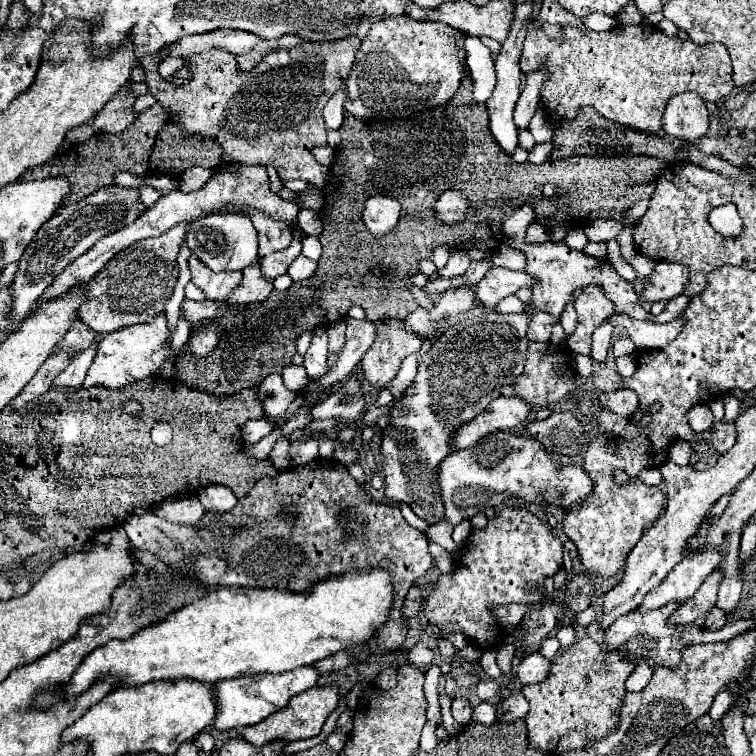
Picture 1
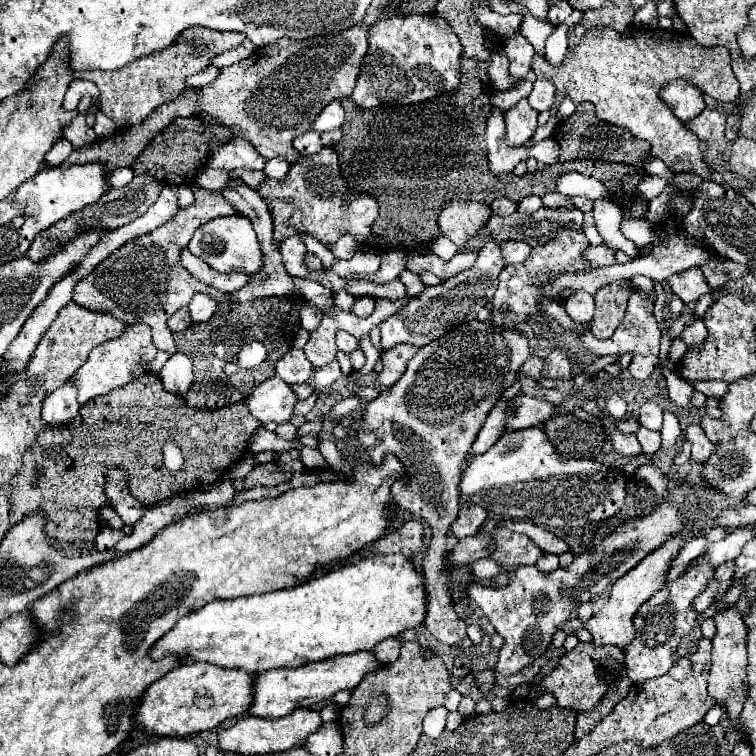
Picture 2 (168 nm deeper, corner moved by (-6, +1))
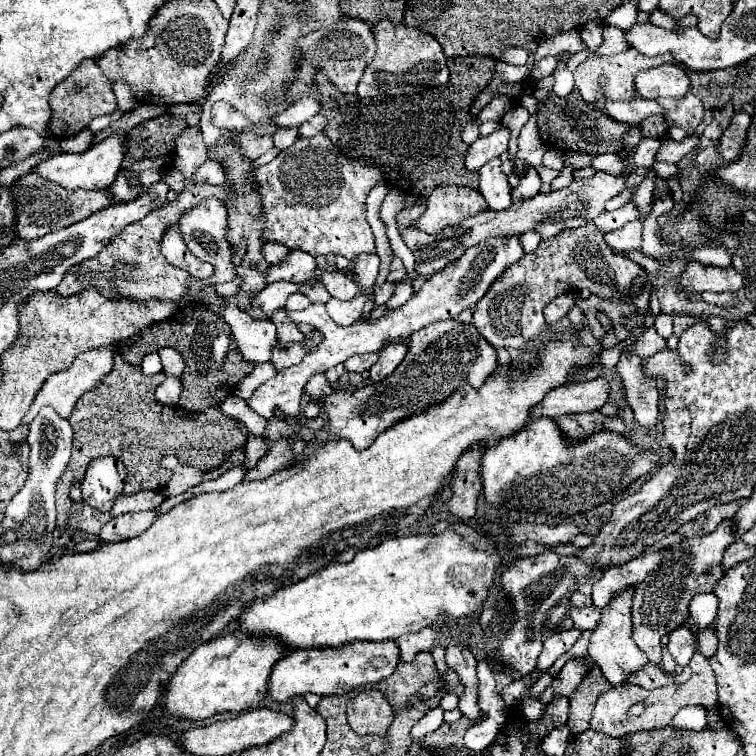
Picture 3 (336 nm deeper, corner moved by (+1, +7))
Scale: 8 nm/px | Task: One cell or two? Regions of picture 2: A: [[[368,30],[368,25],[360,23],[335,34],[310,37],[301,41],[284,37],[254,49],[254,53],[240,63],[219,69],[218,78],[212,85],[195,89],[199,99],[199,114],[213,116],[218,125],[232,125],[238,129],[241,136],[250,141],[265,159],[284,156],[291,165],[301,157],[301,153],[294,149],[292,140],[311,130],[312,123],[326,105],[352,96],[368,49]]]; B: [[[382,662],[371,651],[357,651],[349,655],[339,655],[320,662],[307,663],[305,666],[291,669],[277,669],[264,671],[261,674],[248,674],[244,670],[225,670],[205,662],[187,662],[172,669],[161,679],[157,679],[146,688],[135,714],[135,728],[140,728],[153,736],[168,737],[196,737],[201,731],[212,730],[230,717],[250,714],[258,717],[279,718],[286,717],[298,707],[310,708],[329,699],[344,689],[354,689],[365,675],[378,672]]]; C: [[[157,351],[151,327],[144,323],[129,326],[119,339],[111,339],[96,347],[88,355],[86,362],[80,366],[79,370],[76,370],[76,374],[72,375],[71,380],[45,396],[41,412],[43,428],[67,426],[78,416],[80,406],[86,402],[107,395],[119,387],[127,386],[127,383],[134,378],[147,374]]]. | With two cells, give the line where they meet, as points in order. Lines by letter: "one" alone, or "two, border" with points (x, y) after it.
A: one
B: two, border (256, 674), (253, 684), (254, 696), (247, 713)
C: two, border (70, 381), (75, 385), (76, 400), (81, 405)

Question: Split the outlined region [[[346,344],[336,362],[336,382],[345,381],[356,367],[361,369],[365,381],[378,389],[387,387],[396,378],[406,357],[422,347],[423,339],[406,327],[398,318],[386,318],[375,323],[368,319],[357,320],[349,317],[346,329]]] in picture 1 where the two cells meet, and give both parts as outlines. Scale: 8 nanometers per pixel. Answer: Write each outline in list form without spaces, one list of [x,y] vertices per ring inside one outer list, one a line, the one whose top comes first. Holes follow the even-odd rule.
[[[349,317],[345,334],[346,344],[336,362],[336,382],[338,383],[345,381],[349,374],[359,367],[364,353],[375,340],[375,323],[368,319],[357,320]]]
[[[398,318],[376,321],[375,331],[375,340],[364,353],[359,369],[365,381],[383,389],[396,378],[404,359],[422,347],[423,339]]]

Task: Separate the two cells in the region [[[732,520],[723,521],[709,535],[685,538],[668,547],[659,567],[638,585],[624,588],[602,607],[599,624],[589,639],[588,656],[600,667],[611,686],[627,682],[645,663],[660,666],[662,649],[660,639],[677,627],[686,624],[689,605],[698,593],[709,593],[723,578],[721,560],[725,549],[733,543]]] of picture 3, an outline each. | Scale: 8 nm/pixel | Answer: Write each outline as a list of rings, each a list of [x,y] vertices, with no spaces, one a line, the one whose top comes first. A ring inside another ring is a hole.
[[[732,520],[723,521],[709,535],[685,538],[677,545],[668,547],[659,567],[649,573],[642,583],[634,585],[636,592],[633,595],[631,608],[632,638],[639,650],[645,652],[649,663],[660,666],[662,663],[660,639],[677,627],[686,624],[693,597],[698,593],[711,592],[717,581],[723,578],[721,560],[725,549],[734,540]]]
[[[630,586],[611,597],[609,603],[600,610],[599,624],[593,629],[593,633],[590,636],[591,639],[589,639],[588,656],[594,661],[594,664],[600,667],[611,686],[627,682],[628,677],[635,674],[648,662],[645,652],[639,650],[632,638],[631,608],[634,592],[636,592],[634,586]]]

